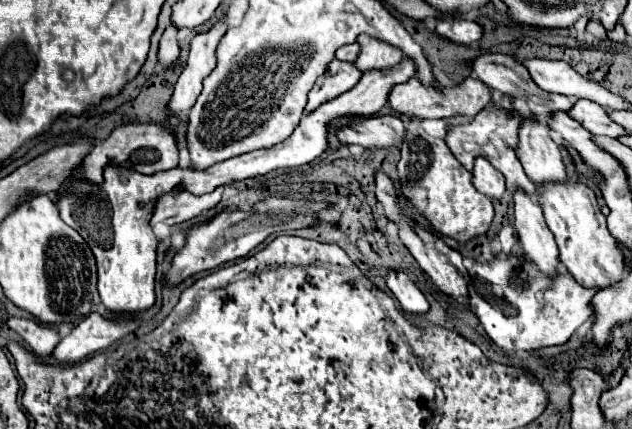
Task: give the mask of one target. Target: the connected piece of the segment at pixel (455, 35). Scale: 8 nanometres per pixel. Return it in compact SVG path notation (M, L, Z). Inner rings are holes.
M441 19L435 31L461 45L471 45L483 37L481 25L475 21L467 21L467 19Z

